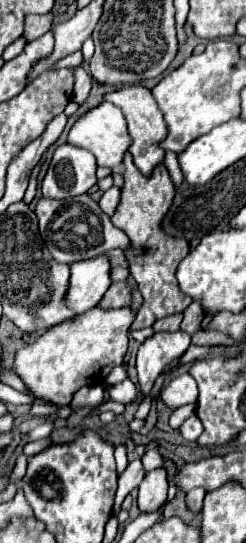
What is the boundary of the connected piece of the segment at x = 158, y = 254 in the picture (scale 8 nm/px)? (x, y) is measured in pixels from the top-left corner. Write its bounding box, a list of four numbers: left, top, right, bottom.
[111,152,191,332]

